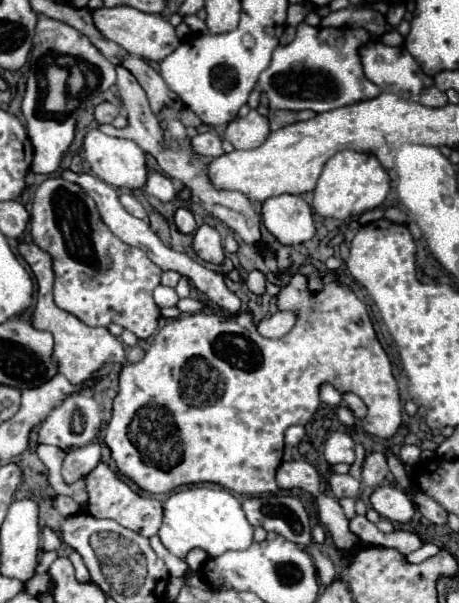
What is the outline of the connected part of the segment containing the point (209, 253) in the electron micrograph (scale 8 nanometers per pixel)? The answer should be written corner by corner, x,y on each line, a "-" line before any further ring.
199,226
195,236
193,236
193,248
197,256
205,262
211,264
223,264
225,260
225,250
221,244
221,236
215,228
211,226

